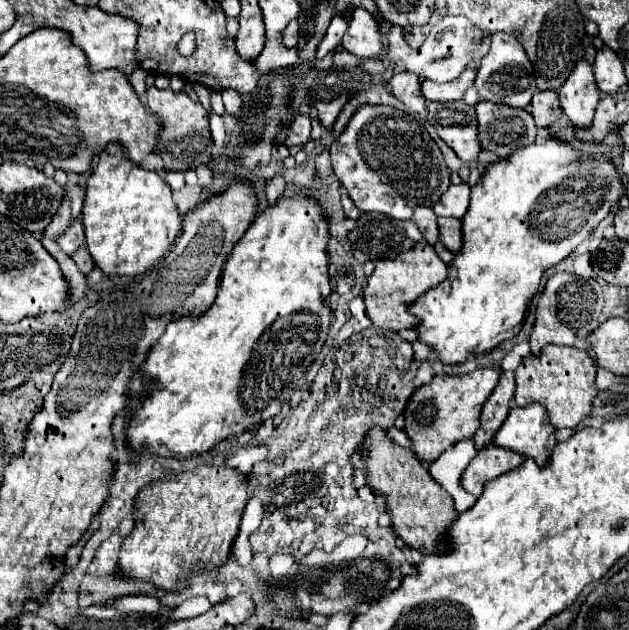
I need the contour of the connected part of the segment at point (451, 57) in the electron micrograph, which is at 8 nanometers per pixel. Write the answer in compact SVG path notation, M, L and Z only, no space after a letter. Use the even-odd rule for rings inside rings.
M448 16L432 28L430 36L418 50L408 46L408 42L404 38L404 30L400 26L390 28L390 32L386 36L386 44L388 44L388 50L386 50L388 56L402 70L414 72L420 78L428 78L434 82L450 82L450 80L458 78L458 74L462 70L466 70L468 62L472 62L472 60L480 62L480 58L486 56L486 52L490 50L490 34L486 34L484 30L478 30L478 26L474 26L468 18Z

